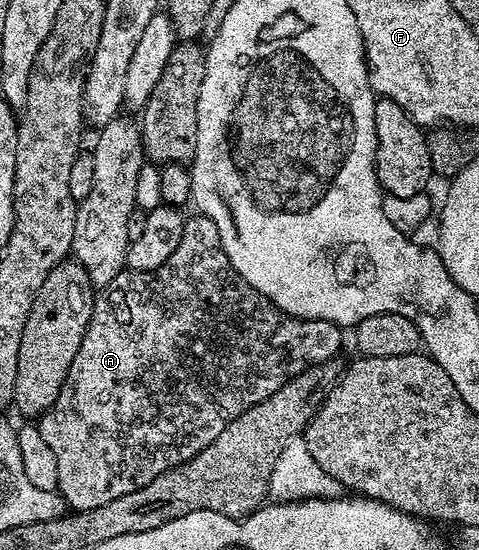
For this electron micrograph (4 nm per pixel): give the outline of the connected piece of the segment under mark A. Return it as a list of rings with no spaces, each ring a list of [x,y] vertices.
[[[189,214],[185,218],[178,247],[174,249],[174,253],[170,253],[167,261],[158,265],[158,269],[125,269],[95,296],[90,325],[82,337],[78,353],[74,353],[74,361],[70,365],[70,373],[66,373],[66,381],[62,385],[58,401],[54,401],[54,405],[38,419],[42,438],[46,440],[46,445],[50,445],[54,457],[58,457],[56,491],[72,511],[85,511],[98,509],[98,505],[106,505],[106,501],[118,501],[118,497],[126,497],[126,493],[134,493],[134,489],[150,485],[150,481],[166,473],[166,469],[185,463],[187,459],[206,449],[206,445],[210,445],[210,441],[214,441],[214,437],[218,437],[218,433],[222,433],[222,429],[226,429],[230,421],[234,421],[258,401],[270,397],[288,379],[310,367],[335,360],[335,355],[340,351],[340,335],[342,328],[336,323],[321,319],[299,319],[275,307],[267,297],[258,293],[258,289],[254,289],[237,273],[234,265],[230,265],[230,257],[226,257],[226,249],[222,249],[222,241],[218,237],[218,225],[214,225],[214,221],[210,221],[210,217],[205,215]]]

